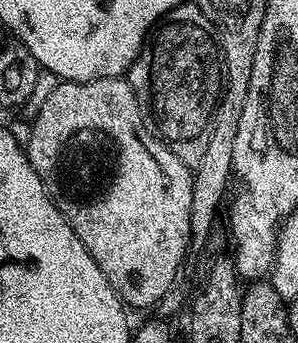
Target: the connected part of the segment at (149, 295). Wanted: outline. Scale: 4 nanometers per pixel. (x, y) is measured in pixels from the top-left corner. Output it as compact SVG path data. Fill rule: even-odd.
M124 76L104 77L103 79L95 79L94 81L61 81L55 89L51 91L51 95L47 96L46 101L43 102L36 110L36 113L37 118L33 121L33 130L29 133L29 145L27 141L27 152L29 154L31 167L35 167L35 171L39 175L39 179L45 184L46 193L49 194L50 199L52 199L59 207L59 211L67 219L67 223L71 223L71 227L75 231L75 235L79 235L79 243L83 243L83 247L87 247L89 257L91 259L95 259L95 263L99 267L99 271L103 271L103 275L107 275L107 279L111 283L111 287L115 290L115 292L117 292L117 296L121 298L122 302L129 307L134 305L137 309L145 309L148 305L156 306L163 299L163 295L167 295L167 291L178 284L177 276L181 273L181 264L184 263L185 256L187 256L188 253L191 253L191 242L189 240L189 236L191 235L191 187L193 186L193 173L191 172L190 166L183 164L183 162L180 161L164 143L153 136L153 132L151 132L151 130L149 130L145 125L145 120L141 114L141 108L135 99L135 91L129 86L129 82Z

